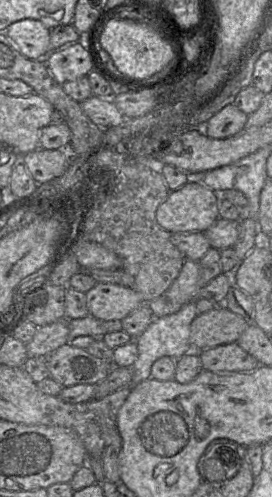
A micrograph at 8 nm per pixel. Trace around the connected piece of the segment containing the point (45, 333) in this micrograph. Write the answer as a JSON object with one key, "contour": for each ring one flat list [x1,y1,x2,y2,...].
{"contour":[[68,319,38,327,33,339,26,344,29,357,49,356,68,342]]}

